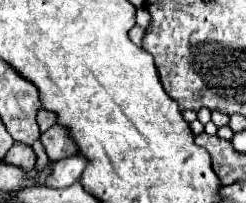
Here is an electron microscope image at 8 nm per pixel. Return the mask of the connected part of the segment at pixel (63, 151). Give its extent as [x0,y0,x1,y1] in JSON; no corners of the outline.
[40,124,78,162]

